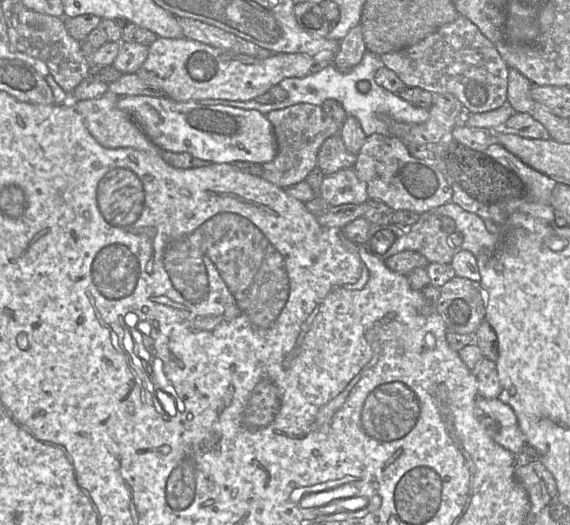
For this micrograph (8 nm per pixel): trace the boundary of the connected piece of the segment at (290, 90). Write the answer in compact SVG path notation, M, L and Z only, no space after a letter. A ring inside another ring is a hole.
M366 50L361 62L348 72L340 72L332 64L305 77L289 77L283 79L278 85L287 91L288 97L281 102L262 104L256 100L231 101L224 99L204 99L196 101L204 105L224 105L245 110L257 110L266 116L273 110L283 109L298 103L322 106L327 99L334 99L343 106L348 116L355 117L359 120L362 130L367 137L372 134L389 135L387 123L387 119L389 118L398 122L412 124L420 124L427 121L430 113L428 109L416 107L400 98L399 95L388 91L376 83L375 73L383 66L385 65L381 61L380 56ZM359 81L368 81L370 83L370 91L368 93L362 94L358 91L357 83Z

